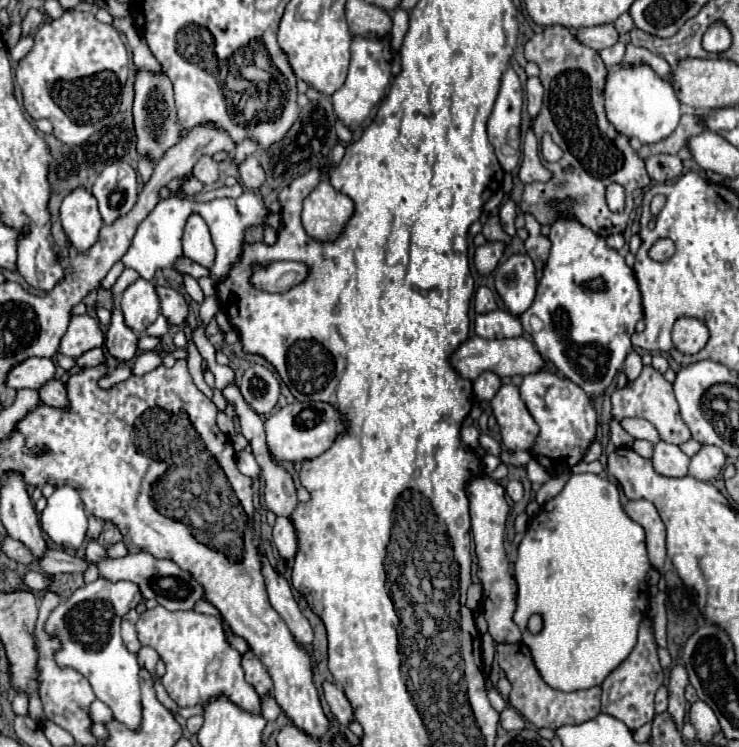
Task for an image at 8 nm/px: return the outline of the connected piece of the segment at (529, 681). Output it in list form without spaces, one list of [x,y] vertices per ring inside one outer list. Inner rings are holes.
[[[499,644],[497,646],[497,664],[505,670],[507,680],[513,686],[513,690],[509,694],[511,706],[537,728],[555,730],[555,728],[565,726],[565,724],[581,724],[581,722],[591,720],[593,716],[597,716],[601,712],[599,710],[599,698],[601,698],[599,686],[593,686],[587,690],[575,690],[575,692],[553,690],[539,676],[537,668],[533,664],[531,652],[525,644]]]

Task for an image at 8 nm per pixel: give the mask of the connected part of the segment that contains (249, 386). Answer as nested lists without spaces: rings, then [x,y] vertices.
[[[251,366],[245,370],[241,382],[239,382],[239,390],[245,398],[245,402],[257,412],[257,414],[269,414],[281,394],[281,386],[277,376],[273,374],[273,370],[269,370],[267,366]]]

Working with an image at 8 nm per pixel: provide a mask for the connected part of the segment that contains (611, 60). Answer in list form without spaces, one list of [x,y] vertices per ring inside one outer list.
[[[617,42],[615,46],[601,50],[599,54],[601,54],[603,62],[607,64],[607,68],[617,68],[617,66],[621,66],[623,56],[625,56],[625,44],[623,42]]]

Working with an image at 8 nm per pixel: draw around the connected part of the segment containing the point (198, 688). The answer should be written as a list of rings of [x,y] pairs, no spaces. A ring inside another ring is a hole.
[[[155,606],[139,616],[137,632],[139,642],[157,650],[165,662],[165,676],[161,682],[177,706],[185,708],[207,704],[219,696],[225,696],[249,714],[261,712],[261,698],[255,688],[245,682],[241,672],[241,654],[227,644],[219,618],[199,614],[195,610],[169,612],[163,606]]]

